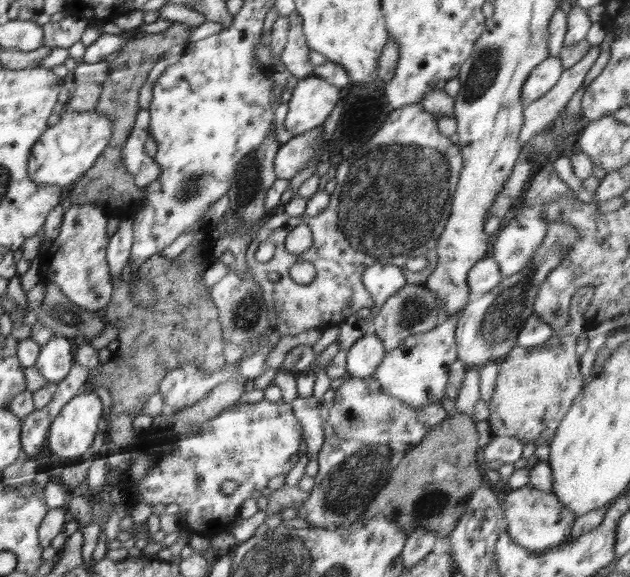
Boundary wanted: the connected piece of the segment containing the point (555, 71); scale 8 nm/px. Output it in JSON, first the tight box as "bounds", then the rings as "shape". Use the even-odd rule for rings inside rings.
{"bounds":[521,54,564,106],"shape":[[[552,54],[542,63],[539,63],[526,78],[526,82],[522,87],[521,99],[525,106],[537,101],[545,95],[560,79],[561,73],[564,71],[560,58]]]}

